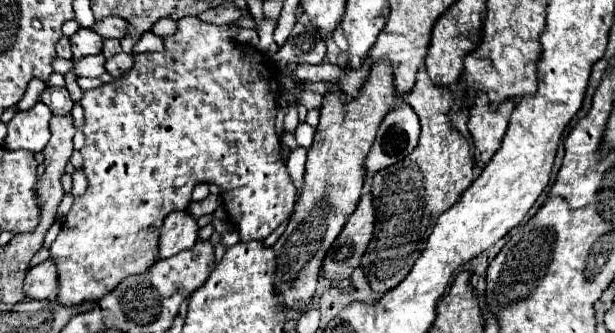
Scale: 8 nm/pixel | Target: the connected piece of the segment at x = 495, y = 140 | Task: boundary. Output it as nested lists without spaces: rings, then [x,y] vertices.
[[[479,93],[477,99],[473,101],[469,109],[467,127],[475,145],[473,155],[477,171],[483,169],[499,149],[513,107],[515,107],[513,101],[503,101],[495,111],[489,111],[489,101],[483,93]]]

